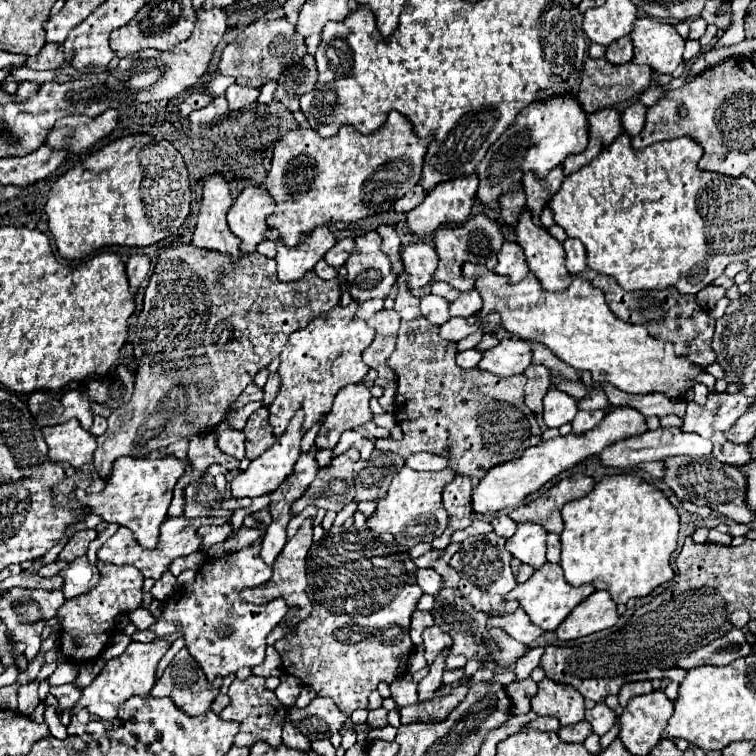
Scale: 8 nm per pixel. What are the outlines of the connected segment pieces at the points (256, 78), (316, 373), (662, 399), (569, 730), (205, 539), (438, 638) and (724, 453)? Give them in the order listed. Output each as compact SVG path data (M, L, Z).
M282 10L264 14L260 20L248 24L244 32L230 42L220 58L220 72L234 76L238 84L260 88L268 80L278 80L284 68L296 64L306 54L304 38L296 34L296 28L284 20Z
M352 300L348 306L334 306L318 320L312 320L306 328L294 332L288 338L288 344L280 352L280 390L276 400L270 404L270 426L276 436L280 436L290 418L298 408L304 408L304 430L306 432L322 414L328 414L332 400L340 388L346 384L358 384L368 372L368 366L362 362L362 352L370 346L374 338L374 328L358 320L354 314L358 310L358 300Z
M602 384L604 392L610 398L612 406L632 406L636 410L640 410L640 414L644 416L658 416L664 418L668 414L676 414L676 416L684 416L686 414L686 406L688 400L670 400L666 394L662 392L650 392L650 394L626 394L622 390L618 390L612 384Z
M582 720L582 722L574 724L574 726L564 726L564 728L560 728L558 736L560 736L562 740L566 740L566 742L584 742L590 732L592 732L590 724L588 724L586 720Z
M222 524L222 526L202 526L198 528L198 532L202 534L202 546L210 548L218 542L224 542L230 534L232 534L232 526L230 524Z
M436 624L430 626L430 628L426 628L424 634L422 634L422 638L424 638L424 650L426 650L426 660L428 660L428 664L436 658L436 654L438 654L440 650L452 646L450 634L444 632L444 630L442 630L440 626L436 626Z
M716 432L712 436L712 444L714 444L714 458L732 466L742 466L752 458L750 452L750 444L734 444L730 440L726 440L724 432Z

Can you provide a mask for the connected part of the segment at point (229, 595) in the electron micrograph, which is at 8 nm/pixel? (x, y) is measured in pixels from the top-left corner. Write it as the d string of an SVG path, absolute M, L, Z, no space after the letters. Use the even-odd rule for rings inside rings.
M248 546L226 558L208 558L198 570L194 584L182 586L176 596L164 604L162 616L150 626L156 636L180 630L186 648L200 662L206 678L212 682L216 676L228 676L244 666L258 666L264 662L266 636L288 614L286 602L274 598L268 604L252 606L240 600L238 592L244 586L264 584L272 576L272 568L260 558L260 546Z

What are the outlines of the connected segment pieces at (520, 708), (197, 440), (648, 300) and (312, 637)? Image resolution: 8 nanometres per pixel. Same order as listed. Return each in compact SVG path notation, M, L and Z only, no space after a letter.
M530 678L516 680L506 686L506 692L512 698L514 714L526 714L530 712L530 698L536 694L536 682Z
M212 433L194 436L189 443L187 459L195 470L205 472L208 464L222 464L228 470L236 470L240 462L234 456L220 452Z
M604 274L594 276L592 284L604 292L606 304L620 320L644 326L650 332L650 336L656 340L672 342L676 346L676 354L686 356L692 364L708 366L716 362L716 356L712 350L716 320L710 318L710 312L696 302L694 294L680 294L676 288L626 292L616 284L614 278L604 276Z
M332 526L320 542L312 544L306 558L306 592L312 602L312 612L296 626L294 634L274 644L282 656L284 670L314 688L318 696L332 696L334 704L344 714L368 708L368 694L380 682L392 682L406 672L408 656L414 646L408 636L408 626L412 612L424 594L414 580L416 570L408 548L394 542L392 534L378 534L370 528L358 530Z

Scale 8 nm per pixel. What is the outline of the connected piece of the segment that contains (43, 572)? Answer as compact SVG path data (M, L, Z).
M56 560L55 562L44 565L37 574L40 577L47 578L52 577L56 574L59 574L60 570L64 568L64 566L68 566L68 563L62 560Z

